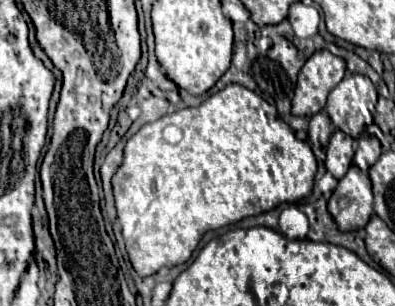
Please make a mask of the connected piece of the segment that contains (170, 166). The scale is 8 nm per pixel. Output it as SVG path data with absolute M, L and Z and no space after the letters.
M227 85L199 107L181 109L143 125L127 141L123 165L113 175L117 217L121 219L123 239L133 269L145 277L155 275L161 267L189 261L207 231L309 197L316 172L317 161L311 147L295 137L291 127L279 119L273 105L241 85Z

